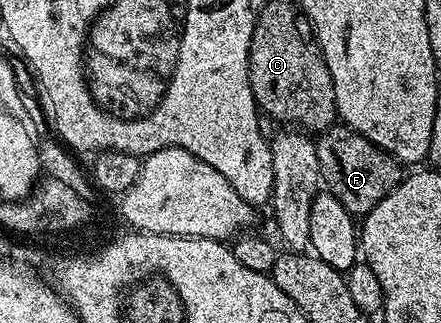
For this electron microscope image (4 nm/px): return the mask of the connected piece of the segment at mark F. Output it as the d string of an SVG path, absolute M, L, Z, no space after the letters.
M336 124L322 131L315 142L317 148L317 160L319 161L319 176L326 193L332 194L353 216L365 216L374 206L381 204L389 192L393 192L405 177L405 170L400 163L395 161L392 154L387 154L381 148L377 148L365 136L361 136L356 130L350 130L348 126Z

